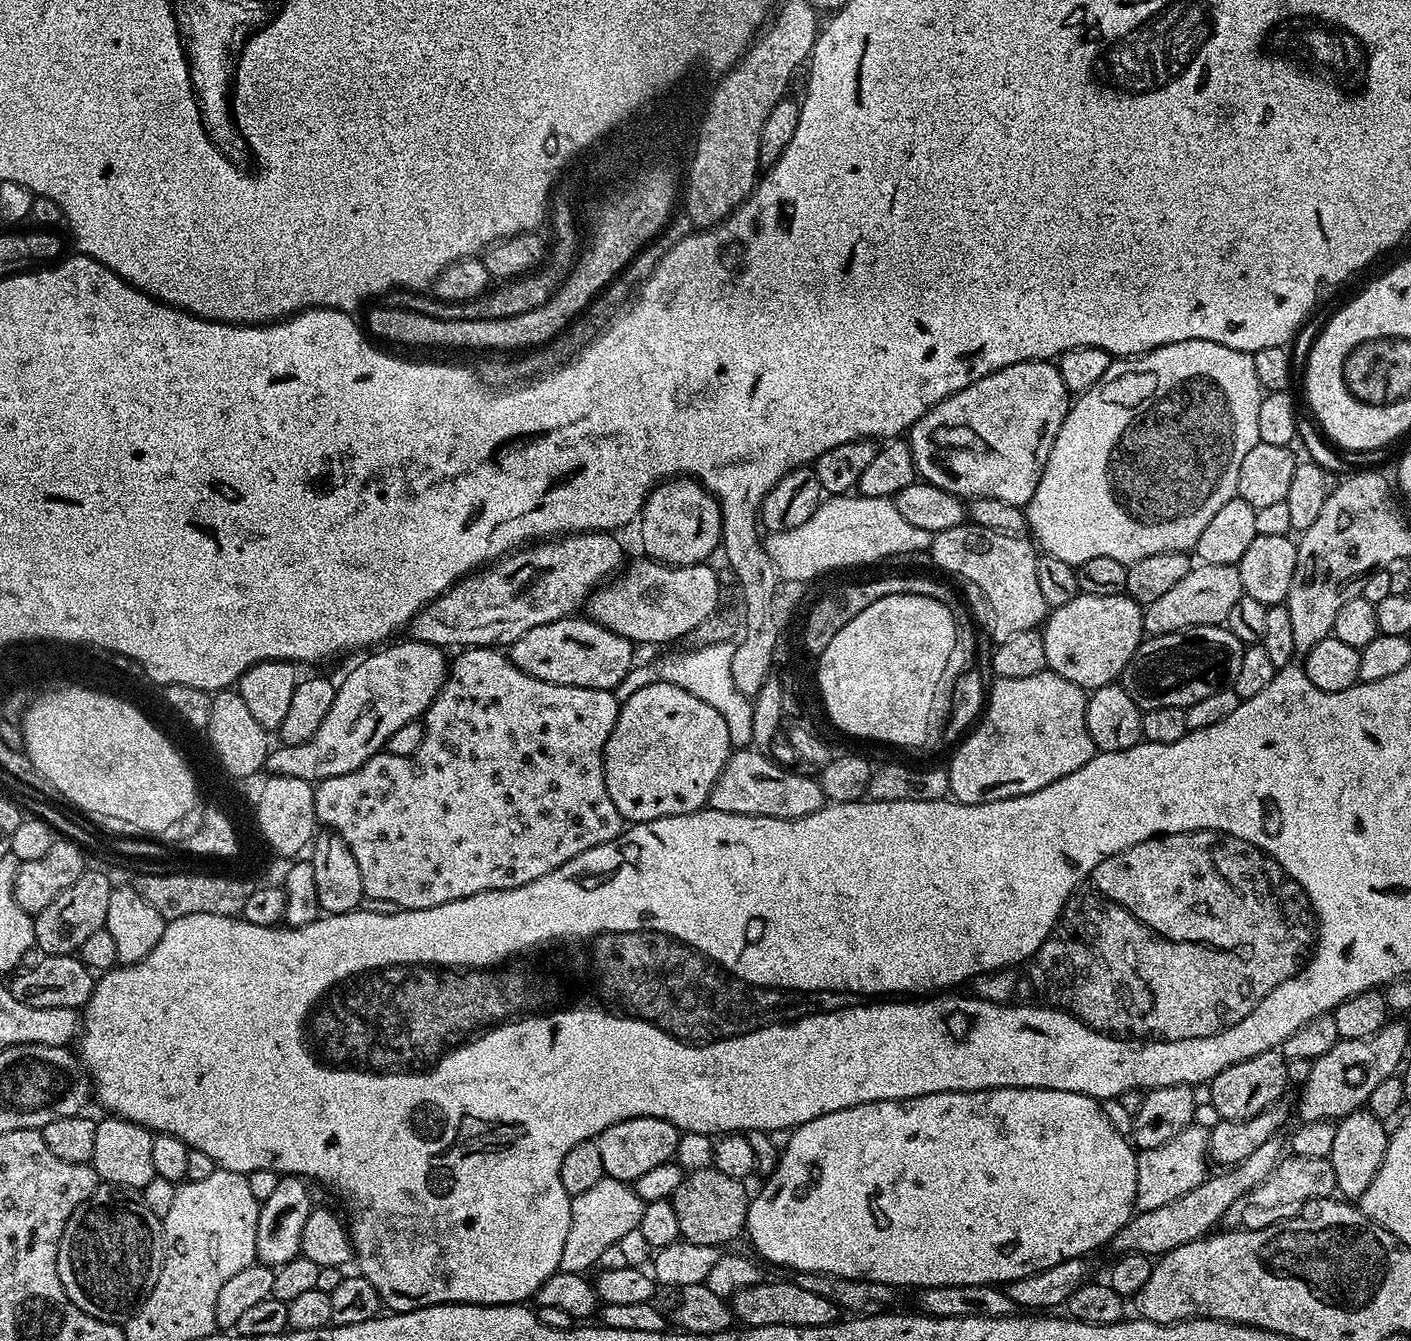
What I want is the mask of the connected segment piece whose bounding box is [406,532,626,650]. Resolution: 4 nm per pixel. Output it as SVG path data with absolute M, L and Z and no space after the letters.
M579 532L559 538L549 538L519 550L467 575L438 598L434 598L417 614L406 632L413 640L421 640L436 648L463 650L465 648L503 649L526 630L571 617L585 607L588 597L613 574L625 567L624 548L612 532Z

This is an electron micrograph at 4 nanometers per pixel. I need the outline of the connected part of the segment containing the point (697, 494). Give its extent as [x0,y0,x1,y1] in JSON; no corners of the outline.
[639,478,722,568]

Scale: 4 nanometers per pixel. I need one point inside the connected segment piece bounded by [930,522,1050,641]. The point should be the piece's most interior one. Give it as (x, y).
(1003, 568)

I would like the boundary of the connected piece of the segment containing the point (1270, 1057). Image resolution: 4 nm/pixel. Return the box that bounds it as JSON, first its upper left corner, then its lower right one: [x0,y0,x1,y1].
[1210,1050,1290,1120]

